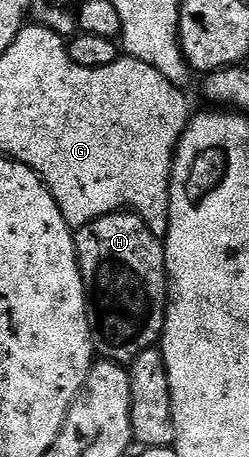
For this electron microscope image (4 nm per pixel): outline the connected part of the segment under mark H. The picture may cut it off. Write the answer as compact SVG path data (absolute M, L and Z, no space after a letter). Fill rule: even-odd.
M131 210L100 216L86 226L75 229L74 235L76 257L84 279L84 290L88 293L92 347L103 359L130 362L143 348L153 347L164 331L164 314L168 311L168 271L161 237L154 235L144 219Z

